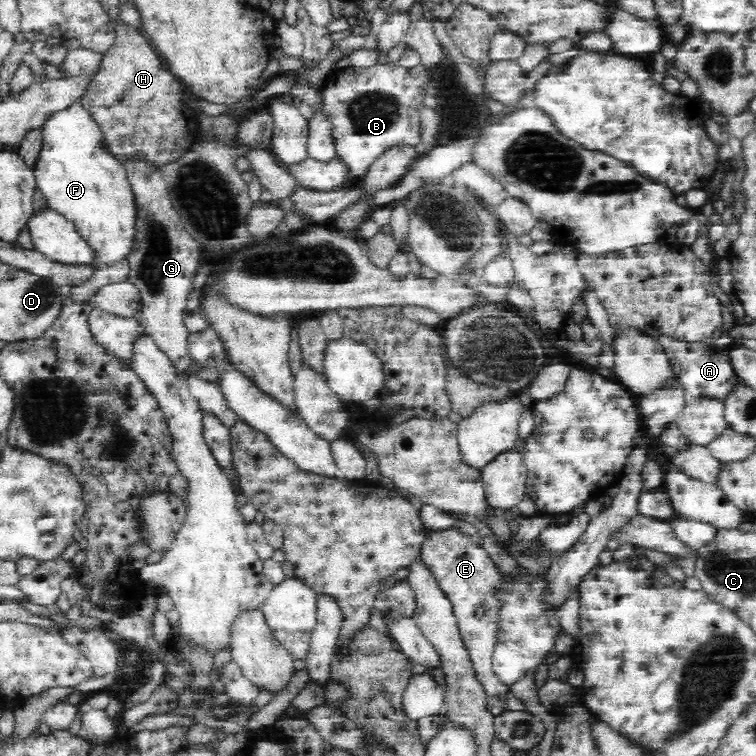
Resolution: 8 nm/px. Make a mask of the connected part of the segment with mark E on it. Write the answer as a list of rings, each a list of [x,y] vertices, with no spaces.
[[[454,527],[428,531],[417,562],[432,575],[440,591],[449,600],[474,678],[480,683],[486,698],[495,698],[501,704],[503,712],[510,712],[512,708],[508,698],[509,686],[496,676],[491,661],[497,629],[495,619],[497,604],[490,597],[491,584],[499,579],[500,571],[484,548],[475,547],[475,540],[474,536],[466,536]]]

